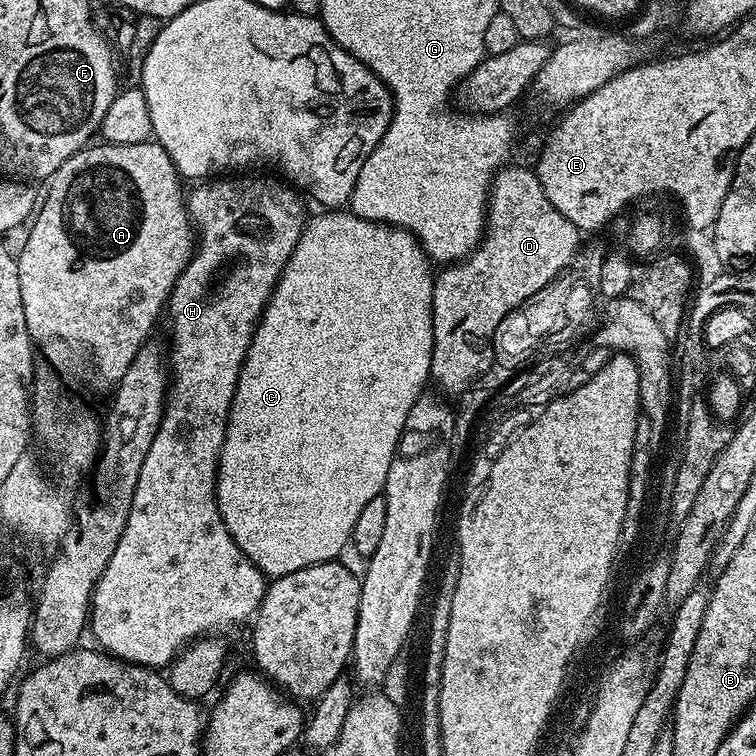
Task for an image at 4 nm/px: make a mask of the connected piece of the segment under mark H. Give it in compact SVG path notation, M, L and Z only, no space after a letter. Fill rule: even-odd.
M244 174L239 178L212 178L207 182L193 183L192 189L190 187L187 189L188 215L192 217L195 227L198 229L198 243L188 260L188 265L176 279L176 284L168 296L166 305L166 320L168 316L168 328L172 331L172 356L170 352L170 387L168 398L164 402L164 417L158 426L158 434L154 434L154 442L150 442L150 450L146 453L146 462L142 462L142 470L138 474L138 486L134 490L132 509L126 518L126 526L118 538L114 554L110 554L110 562L106 566L106 570L102 570L96 588L92 592L90 636L92 632L93 638L97 640L95 643L108 655L116 656L120 660L128 660L132 664L140 664L143 668L167 669L172 661L193 641L201 637L220 634L223 628L228 628L231 624L240 624L243 620L245 622L251 621L255 617L256 611L260 609L260 603L264 597L266 587L264 573L258 570L258 566L254 566L254 562L250 562L250 558L246 554L242 554L242 550L238 550L238 546L232 541L222 522L222 514L218 510L218 502L216 501L216 467L220 461L220 451L226 434L234 390L238 384L238 374L244 365L256 324L268 304L268 299L272 297L272 291L280 277L280 271L290 258L294 246L298 246L298 238L304 233L306 215L304 216L304 204L299 200L301 197L295 187L289 186L279 179L276 179L277 181L267 180L264 177L267 175L264 174L256 174L260 176L248 175L252 174Z

